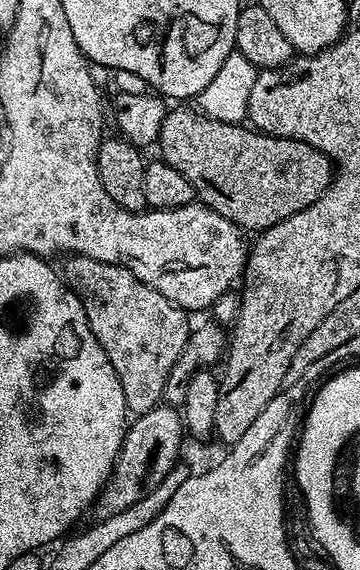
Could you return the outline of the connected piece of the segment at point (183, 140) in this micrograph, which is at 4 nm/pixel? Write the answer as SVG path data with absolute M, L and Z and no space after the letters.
M177 106L170 109L166 114L161 126L157 131L157 137L159 137L159 146L161 148L161 158L166 164L175 167L179 173L183 174L189 182L191 182L194 193L198 198L198 201L205 205L209 209L215 210L221 217L227 218L237 227L244 231L255 230L254 232L262 232L270 228L273 225L277 225L281 221L285 221L291 214L302 212L307 206L311 206L322 196L323 193L330 186L330 182L335 175L335 166L329 156L323 154L317 147L311 146L309 143L303 143L301 140L287 139L279 136L268 136L265 133L255 131L252 127L243 124L225 123L213 119L203 112L196 109L189 109L189 106Z

